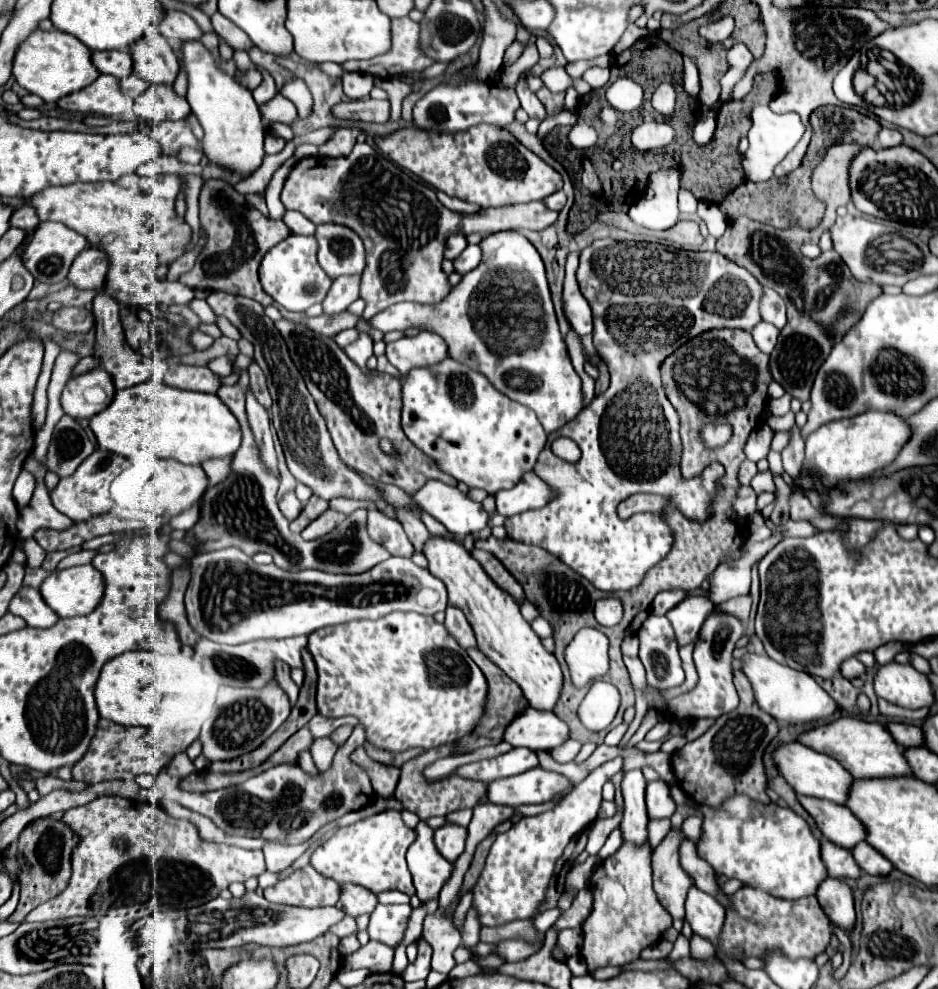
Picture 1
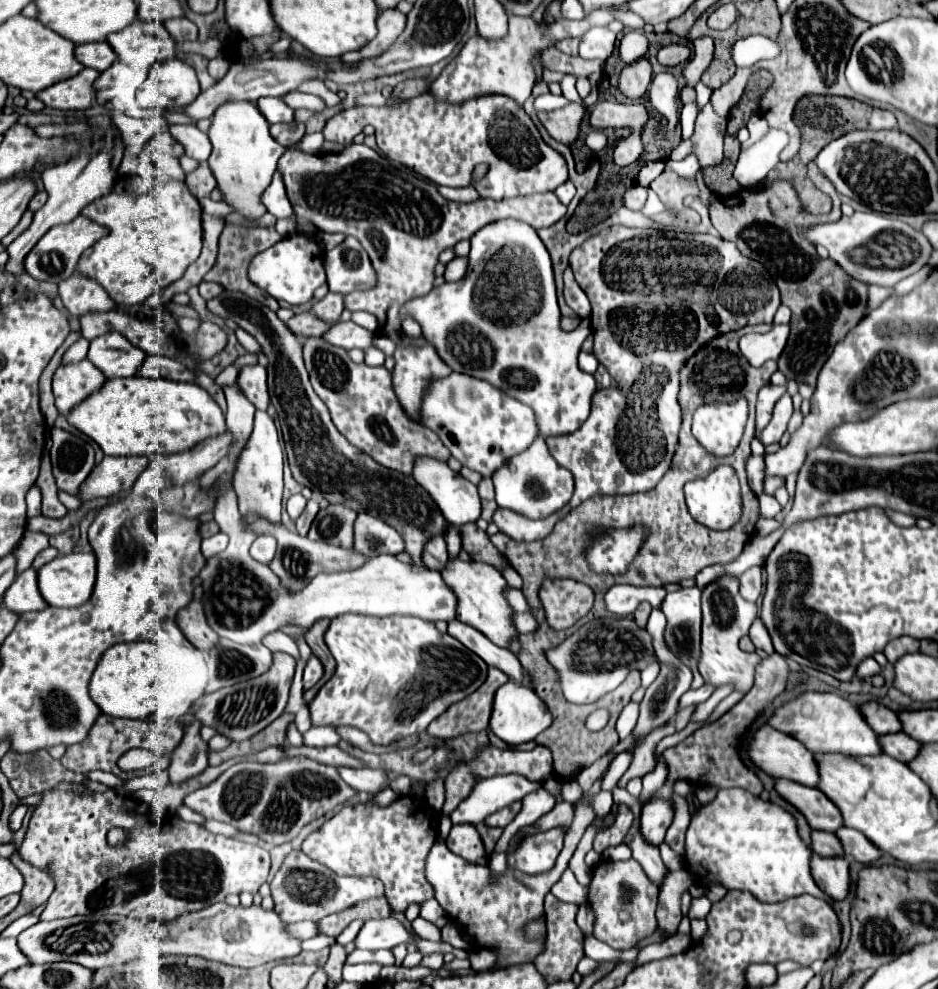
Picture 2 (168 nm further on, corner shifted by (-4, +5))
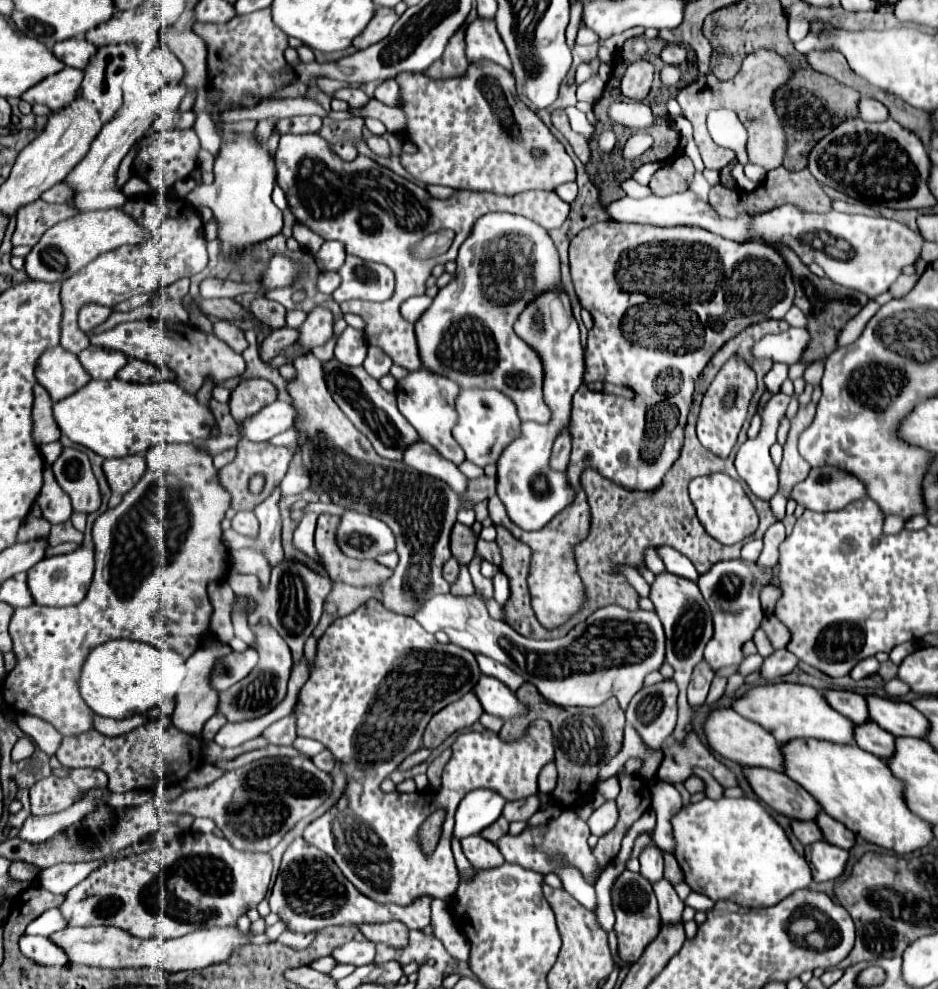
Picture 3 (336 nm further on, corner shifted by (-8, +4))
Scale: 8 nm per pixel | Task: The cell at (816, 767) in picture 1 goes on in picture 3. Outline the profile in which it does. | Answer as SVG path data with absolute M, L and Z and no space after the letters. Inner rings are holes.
M731 708L713 710L705 722L705 734L709 740L709 748L727 760L739 762L741 766L749 766L749 768L761 766L761 768L785 772L785 756L781 750L783 742L775 740L775 736L771 732L767 732L763 726L743 718L741 714L737 714Z

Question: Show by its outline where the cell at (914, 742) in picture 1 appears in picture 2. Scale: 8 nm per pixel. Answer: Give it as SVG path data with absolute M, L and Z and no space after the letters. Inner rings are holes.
M867 701L859 705L859 711L863 711L863 717L867 719L867 725L877 733L897 733L901 731L901 723L897 719L897 713L877 701Z

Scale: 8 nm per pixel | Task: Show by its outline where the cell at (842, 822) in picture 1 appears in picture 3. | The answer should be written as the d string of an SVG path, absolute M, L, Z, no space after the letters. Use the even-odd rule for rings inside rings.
M745 768L753 792L791 820L817 820L821 804L789 776L767 768Z

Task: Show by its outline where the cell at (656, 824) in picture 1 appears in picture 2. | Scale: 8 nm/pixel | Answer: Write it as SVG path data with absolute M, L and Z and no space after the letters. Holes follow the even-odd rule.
M661 843L661 845L659 845L659 849L661 849L663 863L667 865L667 869L669 869L669 871L677 871L677 869L681 869L681 867L683 867L683 859L681 859L681 855L673 853L673 851L667 847L667 843Z

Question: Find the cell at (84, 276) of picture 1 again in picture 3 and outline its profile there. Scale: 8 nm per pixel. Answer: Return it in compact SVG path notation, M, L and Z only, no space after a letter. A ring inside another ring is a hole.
M85 304L79 310L79 328L83 332L89 332L97 324L105 322L109 314L111 314L111 308L107 308L107 306L101 306L101 304Z

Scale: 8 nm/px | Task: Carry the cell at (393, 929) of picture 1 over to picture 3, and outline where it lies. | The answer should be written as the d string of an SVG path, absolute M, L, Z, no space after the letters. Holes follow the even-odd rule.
M351 940L341 948L335 948L335 954L331 956L341 964L353 964L353 966L371 964L375 960L375 946L377 944L373 940L363 940L363 942Z

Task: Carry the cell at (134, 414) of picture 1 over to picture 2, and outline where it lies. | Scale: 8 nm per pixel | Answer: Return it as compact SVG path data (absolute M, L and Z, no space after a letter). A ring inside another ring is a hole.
M107 379L103 387L67 413L69 425L91 437L105 455L171 455L195 447L199 441L227 429L215 399L197 383L167 379Z

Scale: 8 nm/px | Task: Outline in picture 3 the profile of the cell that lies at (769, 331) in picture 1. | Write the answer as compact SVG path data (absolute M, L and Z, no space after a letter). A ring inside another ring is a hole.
M789 328L781 334L769 334L757 340L751 346L751 356L755 360L769 358L773 362L783 362L787 366L799 362L803 348L807 346L807 330L805 328Z

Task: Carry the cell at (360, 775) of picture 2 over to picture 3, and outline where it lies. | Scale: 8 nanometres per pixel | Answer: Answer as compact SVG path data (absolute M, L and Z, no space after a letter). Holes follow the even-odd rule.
M323 750L321 754L317 754L317 756L313 758L313 764L315 764L319 770L323 770L323 772L331 772L333 766L335 766L335 758L333 758L333 754L331 754L329 750Z

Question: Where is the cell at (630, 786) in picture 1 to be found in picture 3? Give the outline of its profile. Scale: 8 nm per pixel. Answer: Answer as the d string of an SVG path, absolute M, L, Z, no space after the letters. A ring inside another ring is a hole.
M661 878L659 882L653 884L655 896L659 900L659 912L661 912L661 922L673 922L673 920L681 920L681 912L685 908L685 904L679 900L677 892L673 890L673 884L665 878Z

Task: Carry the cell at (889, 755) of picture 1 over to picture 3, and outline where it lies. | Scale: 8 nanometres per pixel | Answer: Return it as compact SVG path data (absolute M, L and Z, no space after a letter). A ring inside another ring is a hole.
M789 682L757 686L743 698L735 700L733 708L741 716L747 716L749 720L755 720L763 728L767 728L783 744L795 738L815 738L835 744L855 744L855 722L837 712L835 708L831 708L823 692L815 690L813 686L789 684Z

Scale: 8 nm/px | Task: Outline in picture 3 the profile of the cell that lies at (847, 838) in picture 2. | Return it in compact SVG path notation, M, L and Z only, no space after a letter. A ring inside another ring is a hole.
M825 812L819 814L817 824L819 824L821 832L823 832L823 838L827 842L831 842L833 846L839 846L843 850L851 850L855 846L855 834L849 828L845 828L841 822L827 816Z

